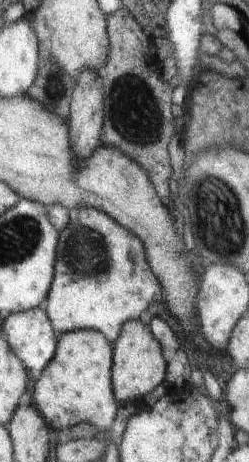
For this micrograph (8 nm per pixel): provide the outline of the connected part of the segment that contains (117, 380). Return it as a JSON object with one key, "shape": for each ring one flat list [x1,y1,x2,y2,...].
{"shape":[[140,320,127,321,122,326,112,350,111,384,113,396,118,404,125,405,129,401,141,400,165,383,167,362,163,350,154,336,151,336,149,326,144,325]]}

